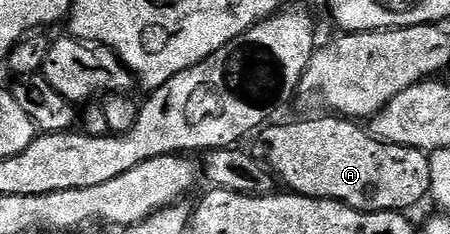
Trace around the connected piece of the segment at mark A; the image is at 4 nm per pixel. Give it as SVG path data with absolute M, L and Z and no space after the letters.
M321 114L318 120L297 120L294 124L277 124L278 122L270 122L260 129L252 137L251 155L254 156L260 164L264 164L278 181L281 180L286 184L290 193L298 196L306 196L307 198L315 198L316 200L334 200L340 204L351 206L360 212L399 212L404 213L405 208L413 208L421 199L430 195L429 187L431 186L431 166L429 165L429 156L419 151L417 148L408 148L407 146L399 146L398 144L388 144L382 140L378 140L376 136L370 134L364 127L361 128L360 123L354 122L349 118L342 118L336 114Z

